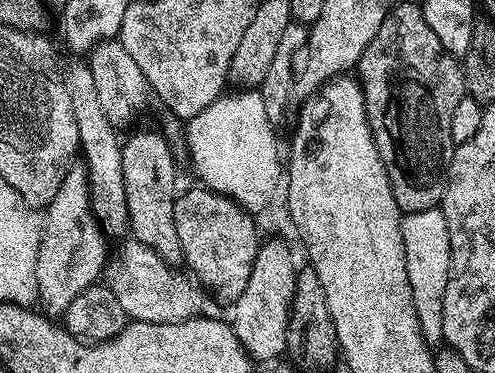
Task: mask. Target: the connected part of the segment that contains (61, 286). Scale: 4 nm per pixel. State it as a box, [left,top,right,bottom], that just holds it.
[36,164,108,315]

